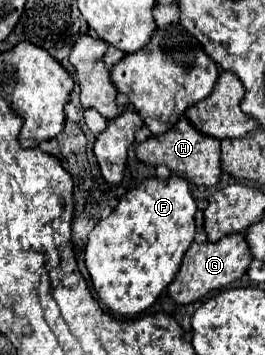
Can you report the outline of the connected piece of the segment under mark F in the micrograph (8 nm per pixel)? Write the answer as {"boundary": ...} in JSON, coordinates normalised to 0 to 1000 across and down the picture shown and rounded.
{"boundary":[[[555,501],[494,530],[419,608],[343,648],[321,744],[366,834],[411,879],[517,890],[585,856],[600,828],[668,777],[683,732],[728,682],[736,597],[743,575],[698,501]]]}

